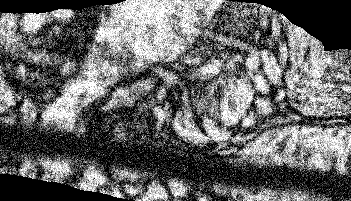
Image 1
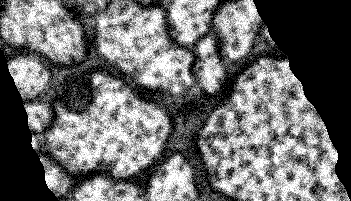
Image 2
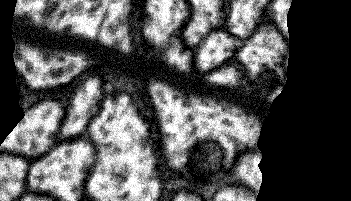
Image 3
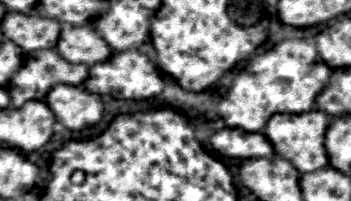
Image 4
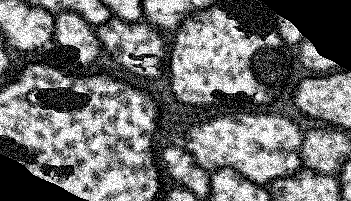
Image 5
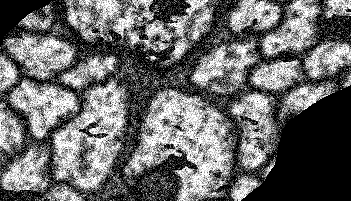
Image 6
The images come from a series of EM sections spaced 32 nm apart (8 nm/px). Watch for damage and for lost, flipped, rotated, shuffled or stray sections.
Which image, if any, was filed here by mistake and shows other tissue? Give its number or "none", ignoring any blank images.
1

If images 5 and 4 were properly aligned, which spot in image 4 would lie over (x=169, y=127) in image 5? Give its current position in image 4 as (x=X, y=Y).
(x=203, y=119)

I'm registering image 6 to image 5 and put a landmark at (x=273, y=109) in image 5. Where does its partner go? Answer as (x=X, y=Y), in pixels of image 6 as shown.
(x=118, y=173)

